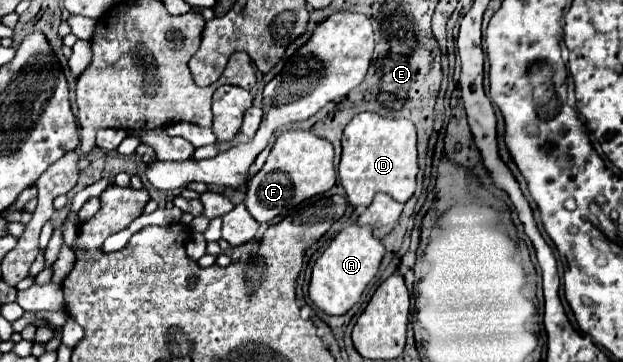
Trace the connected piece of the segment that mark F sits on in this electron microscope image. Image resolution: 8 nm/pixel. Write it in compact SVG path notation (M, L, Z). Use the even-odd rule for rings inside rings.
M287 130L277 138L265 166L249 182L245 206L257 222L271 224L277 216L283 216L287 210L299 206L303 200L331 190L335 182L337 172L333 166L331 142L315 136L313 132Z

